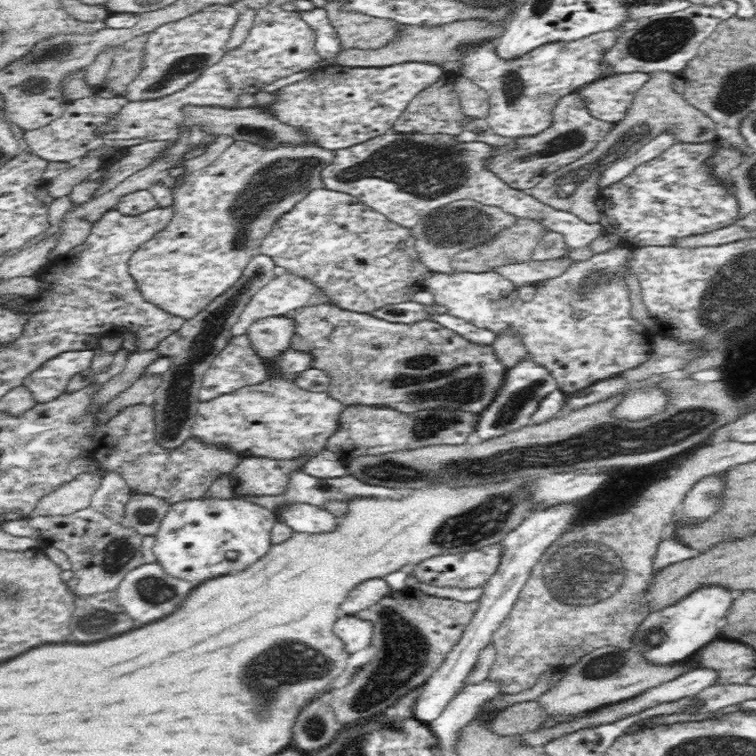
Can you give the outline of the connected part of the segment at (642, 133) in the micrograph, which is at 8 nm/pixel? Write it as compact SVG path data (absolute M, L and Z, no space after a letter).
M648 72L650 80L634 94L632 108L626 114L624 120L616 122L616 128L584 158L560 168L554 174L548 174L540 184L536 184L530 192L530 196L538 198L542 204L548 204L560 212L576 214L586 224L598 224L600 212L596 208L596 198L600 194L600 178L612 164L622 162L636 154L644 144L648 144L652 138L656 138L660 132L670 132L678 142L684 144L702 144L720 140L716 122L696 106L688 104L678 90L672 88L676 82L676 74L670 72Z

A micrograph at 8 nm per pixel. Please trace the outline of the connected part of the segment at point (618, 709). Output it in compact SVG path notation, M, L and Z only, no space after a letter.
M698 668L698 670L692 670L692 672L686 672L684 676L678 676L676 680L670 680L658 688L650 688L648 692L632 698L632 700L626 700L626 702L618 702L618 704L612 704L612 706L604 706L600 710L594 710L592 714L588 712L584 718L580 720L574 720L572 724L560 724L558 728L550 728L550 730L540 730L540 732L534 732L532 738L528 740L530 746L534 748L544 748L548 742L564 736L564 734L572 734L576 730L582 730L586 726L602 726L602 724L612 724L612 720L622 720L622 718L630 718L630 716L636 716L640 712L644 712L646 708L652 708L656 704L664 704L664 702L676 702L680 698L694 698L698 694L702 694L702 690L706 690L708 686L714 686L716 684L716 678L718 678L718 672L716 670L708 670L708 668Z

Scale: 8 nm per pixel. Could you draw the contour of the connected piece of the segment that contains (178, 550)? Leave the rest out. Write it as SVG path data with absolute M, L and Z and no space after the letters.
M192 498L170 504L156 534L154 554L164 570L180 580L202 584L208 578L230 576L248 570L258 558L268 554L270 532L278 518L272 510L248 498Z

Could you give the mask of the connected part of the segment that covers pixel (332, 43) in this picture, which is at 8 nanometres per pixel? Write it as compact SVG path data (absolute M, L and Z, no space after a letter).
M314 8L314 10L298 10L302 14L302 20L314 30L316 34L316 52L320 56L322 66L334 66L340 52L344 50L338 38L336 28L330 24L326 8Z

